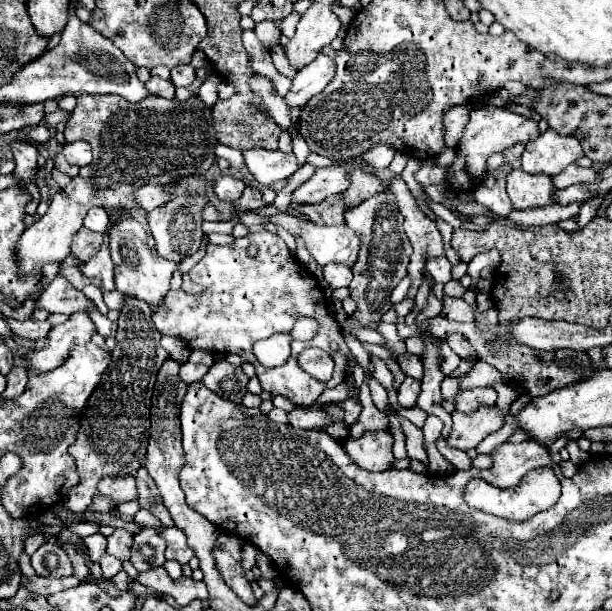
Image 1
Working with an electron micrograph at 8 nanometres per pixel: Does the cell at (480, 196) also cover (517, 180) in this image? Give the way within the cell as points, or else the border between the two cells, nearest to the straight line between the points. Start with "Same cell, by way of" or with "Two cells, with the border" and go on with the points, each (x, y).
Two cells, with the border (506, 173), (506, 191), (508, 197), (510, 198), (510, 201), (512, 202), (513, 209)

